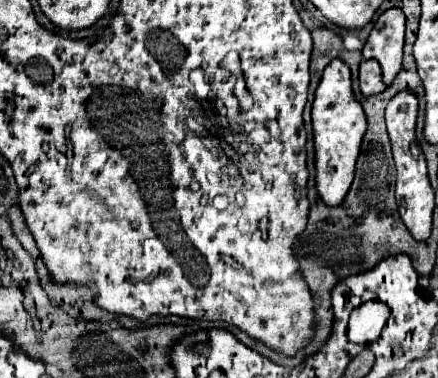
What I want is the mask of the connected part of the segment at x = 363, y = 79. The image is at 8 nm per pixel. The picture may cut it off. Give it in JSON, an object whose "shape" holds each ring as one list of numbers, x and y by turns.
{"shape":[[368,59,360,63,360,91,364,97,372,97,376,93,382,93,386,87,382,85,382,71,378,61]]}

